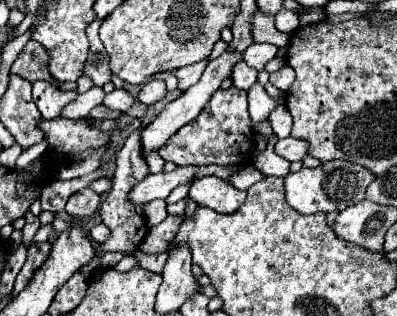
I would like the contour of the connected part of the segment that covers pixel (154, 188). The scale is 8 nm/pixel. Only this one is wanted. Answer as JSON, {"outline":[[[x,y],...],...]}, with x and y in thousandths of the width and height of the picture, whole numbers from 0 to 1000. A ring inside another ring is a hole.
{"outline":[[[446,528],[441,541],[431,547],[395,547],[395,554],[370,554],[355,579],[345,579],[330,611],[320,617],[325,642],[335,649],[360,649],[360,642],[375,642],[385,630],[421,630],[421,617],[471,579],[471,573],[486,573],[491,560],[491,535],[496,528]]]}

